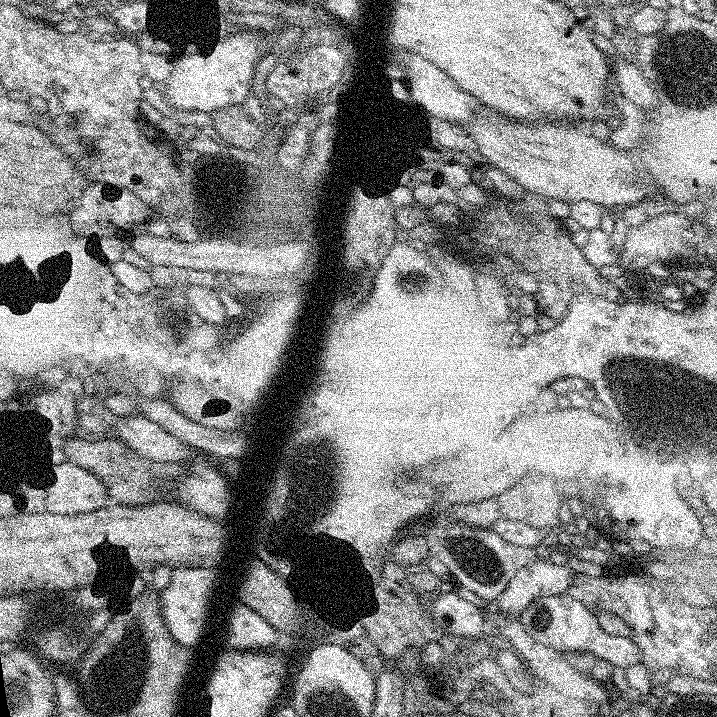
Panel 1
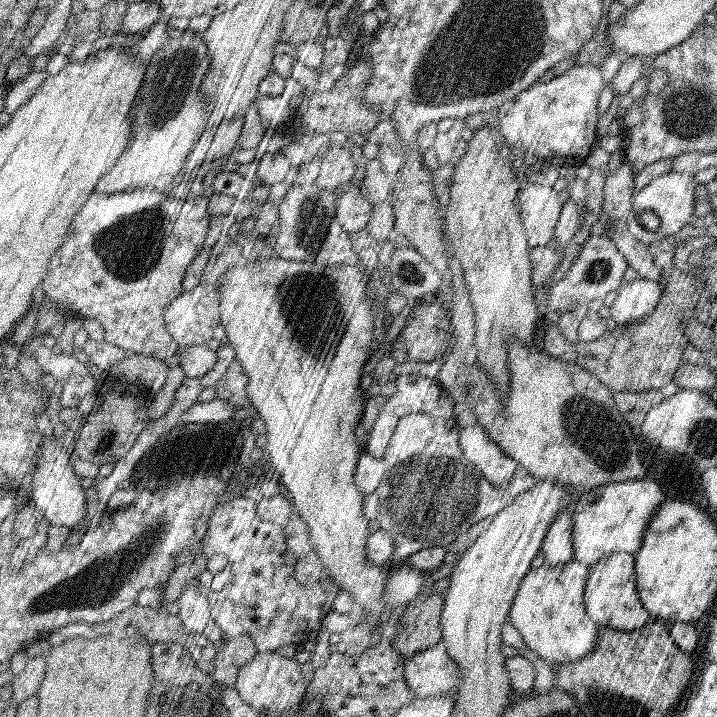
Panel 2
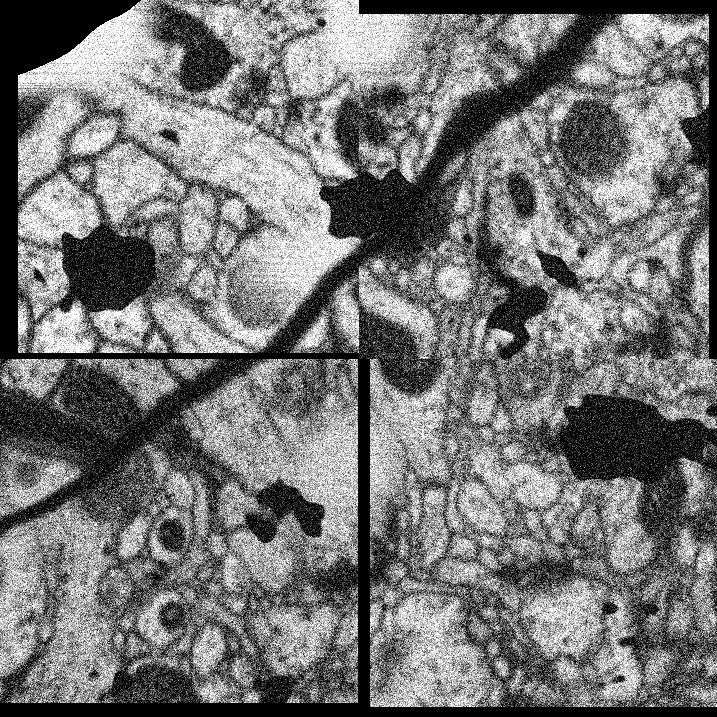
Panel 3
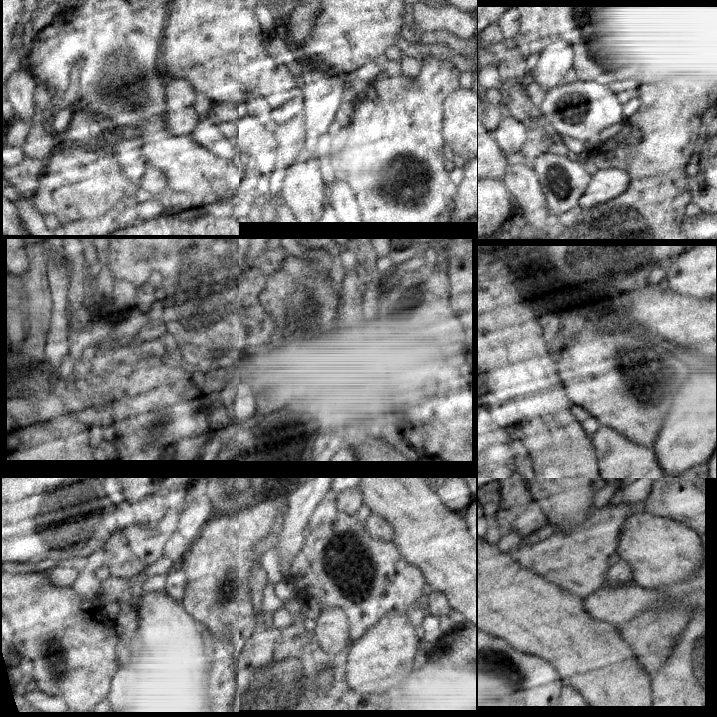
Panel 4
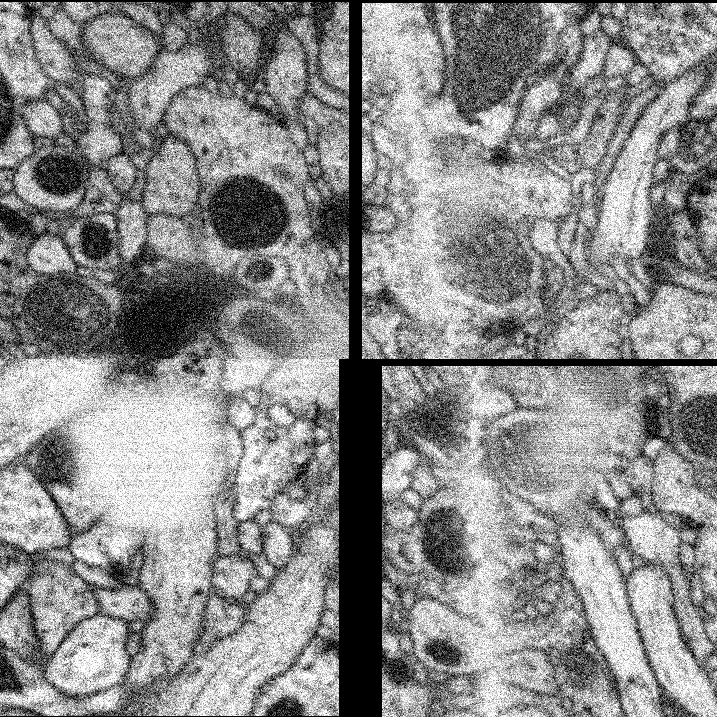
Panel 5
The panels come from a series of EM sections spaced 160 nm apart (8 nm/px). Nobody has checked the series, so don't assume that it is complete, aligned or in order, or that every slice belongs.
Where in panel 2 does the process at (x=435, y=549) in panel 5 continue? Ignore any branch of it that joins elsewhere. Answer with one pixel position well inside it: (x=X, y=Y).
(x=263, y=601)

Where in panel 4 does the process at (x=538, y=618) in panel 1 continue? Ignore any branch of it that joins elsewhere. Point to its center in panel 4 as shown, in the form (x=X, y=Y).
(x=579, y=110)

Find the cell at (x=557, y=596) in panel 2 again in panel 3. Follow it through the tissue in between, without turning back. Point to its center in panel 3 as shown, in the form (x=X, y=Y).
(x=60, y=212)

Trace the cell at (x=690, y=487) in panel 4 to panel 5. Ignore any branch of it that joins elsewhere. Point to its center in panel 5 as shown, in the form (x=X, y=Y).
(x=59, y=598)

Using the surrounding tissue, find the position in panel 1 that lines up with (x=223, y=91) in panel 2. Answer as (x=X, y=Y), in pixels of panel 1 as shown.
(x=559, y=164)

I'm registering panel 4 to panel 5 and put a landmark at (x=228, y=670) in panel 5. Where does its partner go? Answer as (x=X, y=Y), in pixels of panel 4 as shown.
(x=557, y=616)

